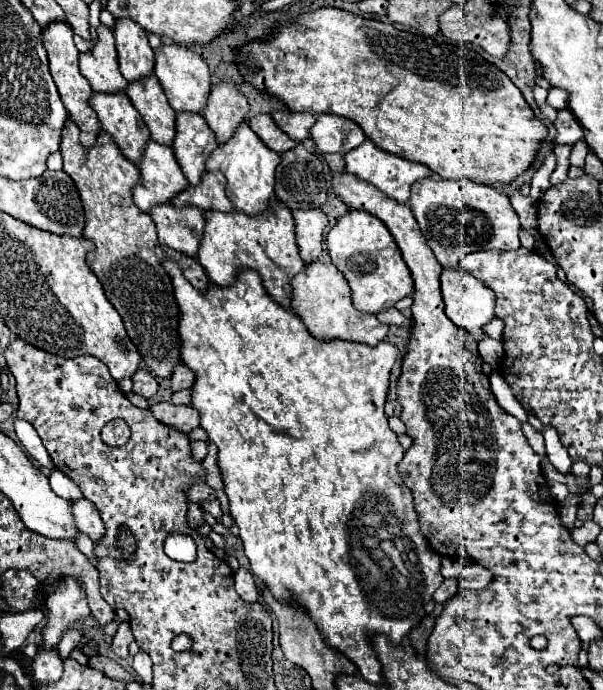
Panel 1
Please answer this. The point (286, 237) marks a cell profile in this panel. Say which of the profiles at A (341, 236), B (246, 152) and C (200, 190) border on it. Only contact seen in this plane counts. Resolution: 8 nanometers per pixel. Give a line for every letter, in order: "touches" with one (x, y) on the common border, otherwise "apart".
A: apart
B: touches (255, 214)
C: touches (219, 210)

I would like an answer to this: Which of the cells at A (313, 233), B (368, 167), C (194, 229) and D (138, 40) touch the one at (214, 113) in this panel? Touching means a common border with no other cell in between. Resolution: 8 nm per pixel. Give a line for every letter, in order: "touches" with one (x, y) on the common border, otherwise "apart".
A: apart
B: apart
C: apart
D: apart

